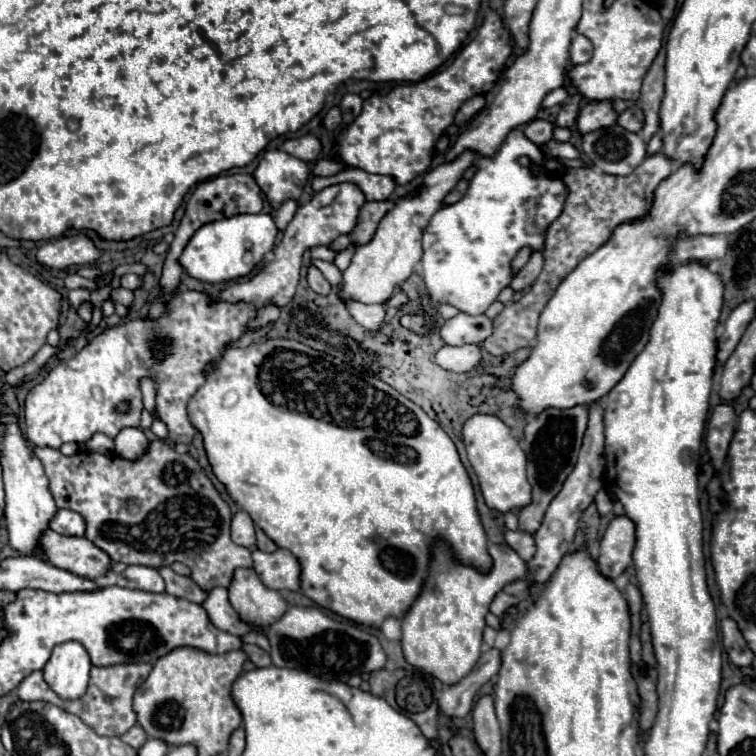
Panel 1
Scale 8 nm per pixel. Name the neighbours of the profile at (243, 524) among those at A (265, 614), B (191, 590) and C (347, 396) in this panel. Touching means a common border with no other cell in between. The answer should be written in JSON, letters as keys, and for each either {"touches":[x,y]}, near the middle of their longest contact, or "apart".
{"A":"apart","B":"apart","C":{"touches":[249,516]}}

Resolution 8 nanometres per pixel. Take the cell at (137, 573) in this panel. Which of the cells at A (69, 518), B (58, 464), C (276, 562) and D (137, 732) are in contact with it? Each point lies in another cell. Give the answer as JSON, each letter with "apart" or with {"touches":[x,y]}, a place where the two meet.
{"A":"apart","B":{"touches":[144,565]},"C":"apart","D":"apart"}

